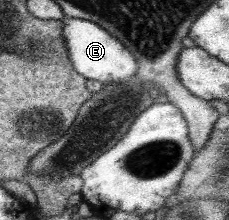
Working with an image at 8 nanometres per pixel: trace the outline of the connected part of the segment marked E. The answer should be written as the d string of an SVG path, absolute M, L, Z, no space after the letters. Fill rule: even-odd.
M62 17L62 35L65 39L65 46L69 53L69 60L78 75L92 81L100 83L110 83L110 81L122 81L135 75L138 69L138 62L134 56L105 29L96 25L93 21Z

